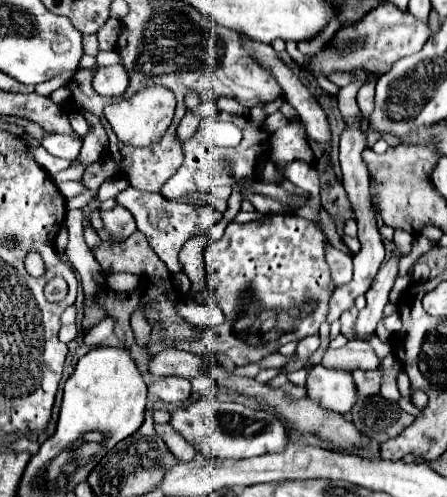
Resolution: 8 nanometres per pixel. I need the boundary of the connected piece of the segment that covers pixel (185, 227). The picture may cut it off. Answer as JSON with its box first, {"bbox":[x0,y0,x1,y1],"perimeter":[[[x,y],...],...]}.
{"bbox":[116,187,222,275],"perimeter":[[[128,187],[122,193],[118,193],[116,203],[132,213],[132,217],[136,219],[138,231],[142,231],[146,235],[152,251],[166,263],[166,267],[172,275],[182,271],[182,263],[180,263],[178,255],[180,255],[180,249],[184,247],[184,243],[222,219],[222,213],[216,211],[212,205],[168,201],[160,193],[148,193],[148,191],[140,191],[134,187]]]}

